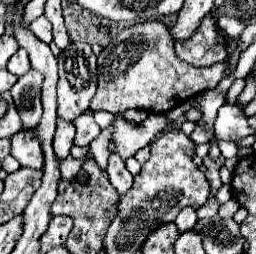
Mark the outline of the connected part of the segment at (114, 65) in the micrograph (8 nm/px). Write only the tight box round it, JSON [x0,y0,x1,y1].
[93,21,229,113]

